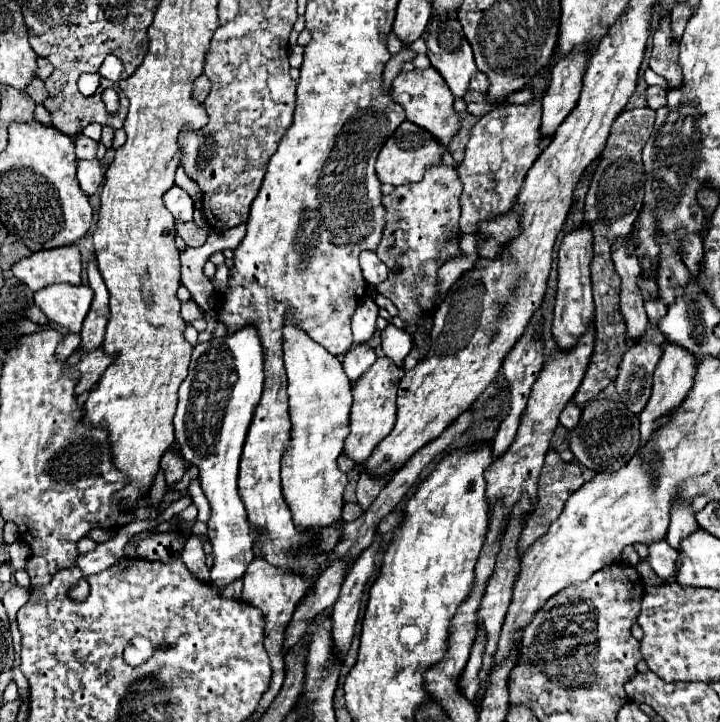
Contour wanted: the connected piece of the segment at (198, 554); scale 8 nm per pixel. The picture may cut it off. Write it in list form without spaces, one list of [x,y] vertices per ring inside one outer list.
[[[191,535],[181,551],[181,559],[187,565],[187,569],[191,573],[195,573],[195,577],[199,577],[201,581],[209,581],[209,567],[205,565],[205,553],[203,553],[203,541],[207,537],[197,537]]]

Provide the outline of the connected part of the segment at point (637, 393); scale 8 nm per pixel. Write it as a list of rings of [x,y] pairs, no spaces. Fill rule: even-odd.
[[[637,343],[623,355],[615,387],[621,401],[633,413],[641,413],[649,401],[653,371],[659,359],[661,359],[661,347],[655,343]]]

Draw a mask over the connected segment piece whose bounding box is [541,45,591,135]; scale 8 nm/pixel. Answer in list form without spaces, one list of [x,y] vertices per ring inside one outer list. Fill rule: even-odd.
[[[585,45],[575,47],[571,53],[561,57],[555,67],[551,67],[551,81],[547,95],[543,97],[543,121],[541,131],[551,135],[563,123],[563,119],[575,109],[587,63],[591,59],[591,49]]]

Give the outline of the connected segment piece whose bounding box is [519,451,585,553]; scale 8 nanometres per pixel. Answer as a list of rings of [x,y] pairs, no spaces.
[[[549,451],[547,457],[545,457],[545,465],[543,465],[543,471],[541,471],[541,477],[539,477],[539,501],[537,501],[537,507],[535,507],[535,513],[527,519],[527,525],[525,525],[525,531],[521,535],[521,541],[519,541],[519,551],[525,553],[529,545],[533,545],[539,537],[543,537],[543,533],[547,533],[549,525],[559,517],[561,509],[565,507],[565,501],[583,485],[583,473],[581,473],[581,467],[577,463],[565,463],[557,451]]]

